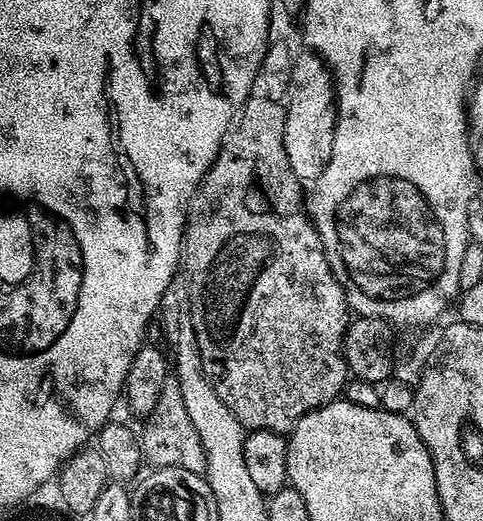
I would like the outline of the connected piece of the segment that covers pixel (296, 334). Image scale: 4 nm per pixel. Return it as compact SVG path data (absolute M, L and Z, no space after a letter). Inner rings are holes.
M259 94L250 95L241 111L238 112L236 120L233 121L229 133L225 136L215 162L205 171L203 183L193 193L193 199L189 201L185 209L183 276L189 290L187 314L191 318L195 338L199 342L199 354L207 382L211 382L215 394L219 394L219 398L223 398L223 406L227 406L227 410L231 410L231 414L235 414L235 418L240 422L242 428L254 432L271 430L288 434L292 432L297 420L303 418L303 414L324 404L330 404L332 400L338 399L344 393L346 383L351 376L349 367L345 365L343 351L345 331L348 330L351 323L351 309L343 286L339 286L339 282L333 276L331 266L327 262L317 227L309 218L306 197L304 195L301 197L302 181L298 180L290 170L290 166L286 164L286 157L281 146L281 111L278 111L273 104L265 103ZM233 174L239 180L239 194L243 194L243 196L239 196L239 206L237 206L239 212L235 212L235 216L237 216L235 226L233 226Z

